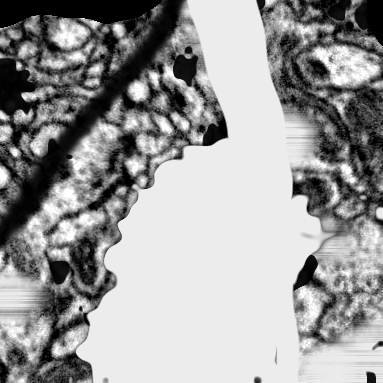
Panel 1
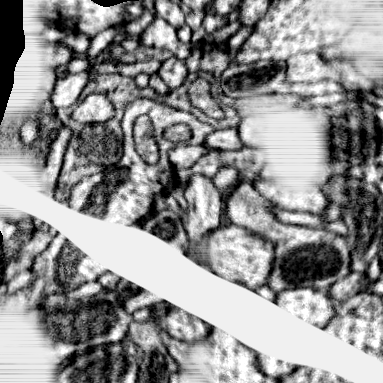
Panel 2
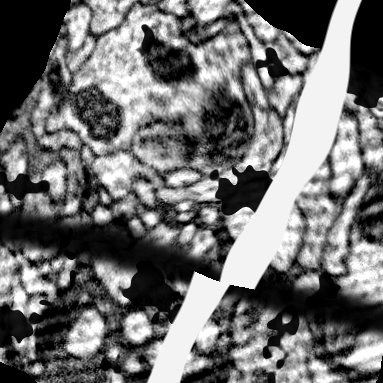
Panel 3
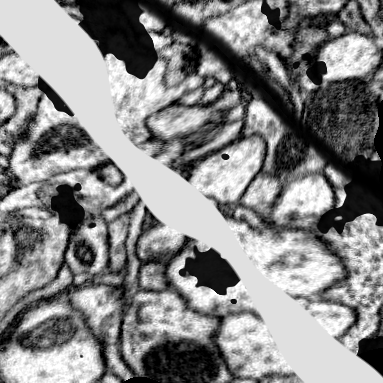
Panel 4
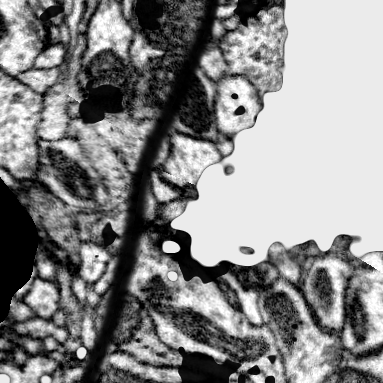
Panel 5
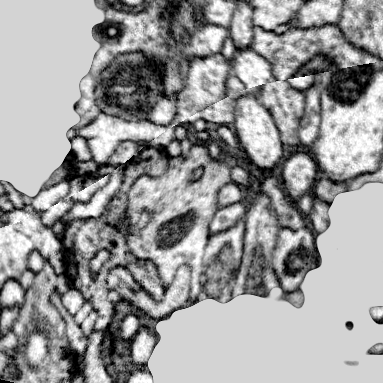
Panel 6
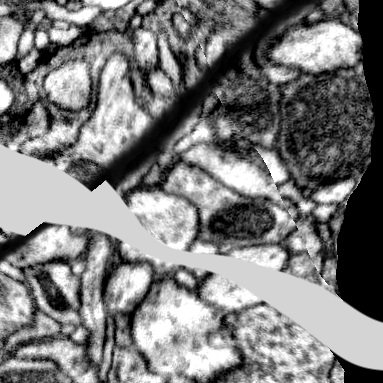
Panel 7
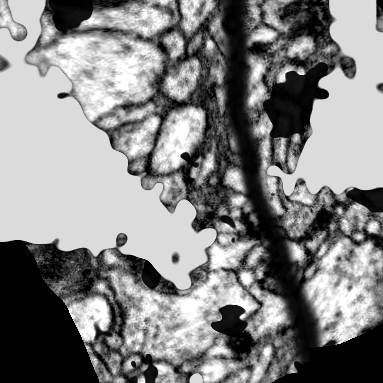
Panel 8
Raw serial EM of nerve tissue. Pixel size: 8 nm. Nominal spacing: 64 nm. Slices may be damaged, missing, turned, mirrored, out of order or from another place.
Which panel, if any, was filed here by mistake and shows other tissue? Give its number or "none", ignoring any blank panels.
none

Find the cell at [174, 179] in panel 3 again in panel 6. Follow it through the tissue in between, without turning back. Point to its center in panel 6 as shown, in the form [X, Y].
[166, 108]

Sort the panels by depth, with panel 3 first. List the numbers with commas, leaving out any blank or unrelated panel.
3, 6, 8, 4, 7, 1, 5, 2

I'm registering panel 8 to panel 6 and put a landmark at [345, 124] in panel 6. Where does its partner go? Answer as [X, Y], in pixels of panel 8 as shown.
[86, 87]

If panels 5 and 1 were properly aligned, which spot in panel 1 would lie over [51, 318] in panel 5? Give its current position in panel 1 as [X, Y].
[52, 49]

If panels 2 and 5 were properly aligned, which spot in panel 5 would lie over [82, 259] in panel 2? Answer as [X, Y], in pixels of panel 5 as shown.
[230, 333]

